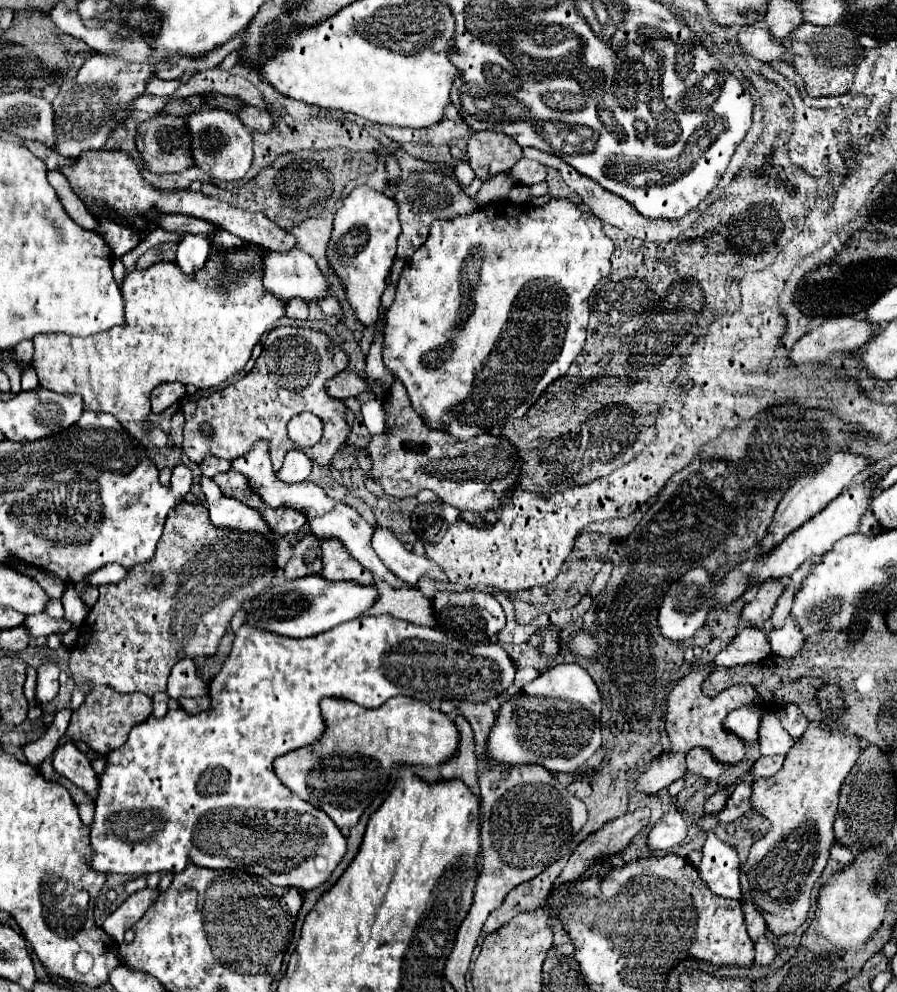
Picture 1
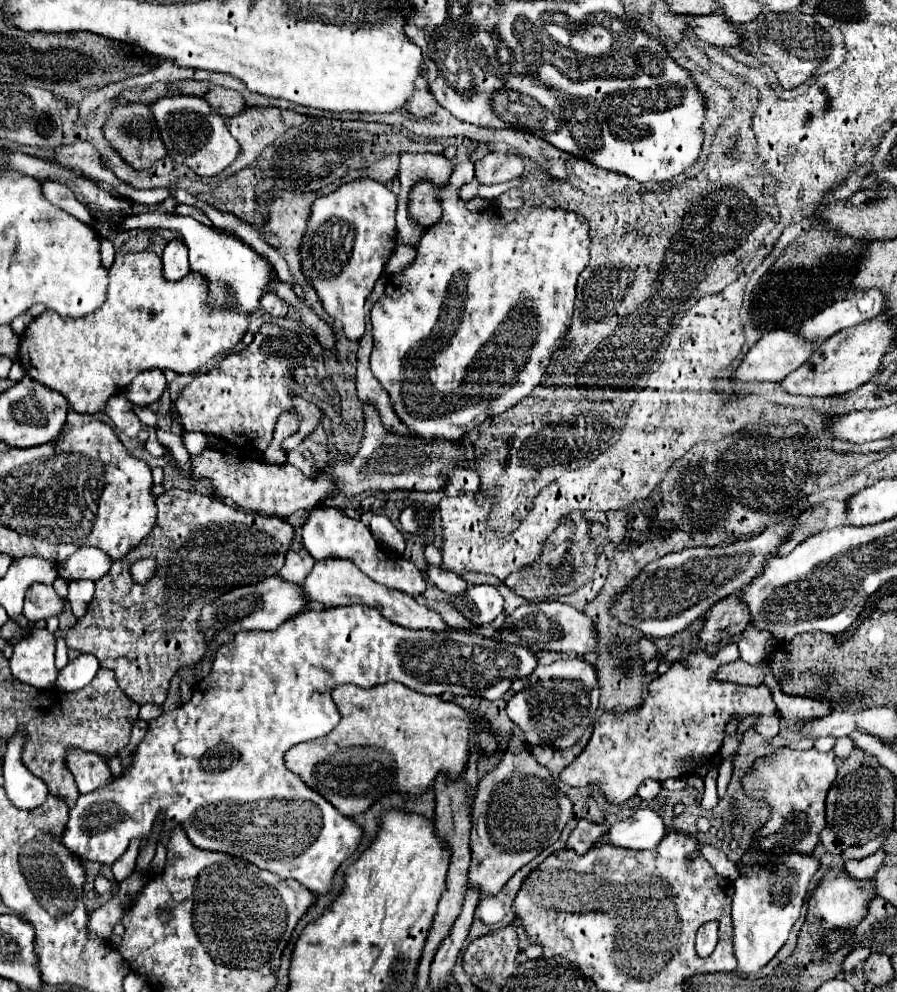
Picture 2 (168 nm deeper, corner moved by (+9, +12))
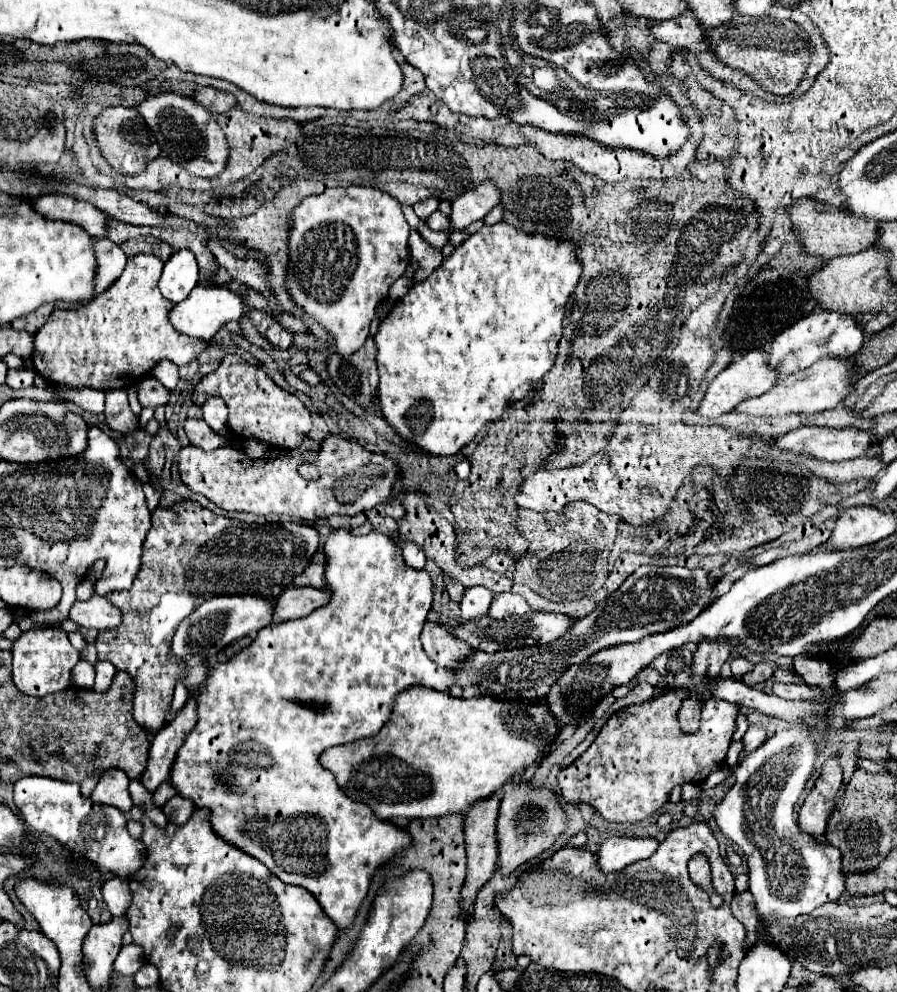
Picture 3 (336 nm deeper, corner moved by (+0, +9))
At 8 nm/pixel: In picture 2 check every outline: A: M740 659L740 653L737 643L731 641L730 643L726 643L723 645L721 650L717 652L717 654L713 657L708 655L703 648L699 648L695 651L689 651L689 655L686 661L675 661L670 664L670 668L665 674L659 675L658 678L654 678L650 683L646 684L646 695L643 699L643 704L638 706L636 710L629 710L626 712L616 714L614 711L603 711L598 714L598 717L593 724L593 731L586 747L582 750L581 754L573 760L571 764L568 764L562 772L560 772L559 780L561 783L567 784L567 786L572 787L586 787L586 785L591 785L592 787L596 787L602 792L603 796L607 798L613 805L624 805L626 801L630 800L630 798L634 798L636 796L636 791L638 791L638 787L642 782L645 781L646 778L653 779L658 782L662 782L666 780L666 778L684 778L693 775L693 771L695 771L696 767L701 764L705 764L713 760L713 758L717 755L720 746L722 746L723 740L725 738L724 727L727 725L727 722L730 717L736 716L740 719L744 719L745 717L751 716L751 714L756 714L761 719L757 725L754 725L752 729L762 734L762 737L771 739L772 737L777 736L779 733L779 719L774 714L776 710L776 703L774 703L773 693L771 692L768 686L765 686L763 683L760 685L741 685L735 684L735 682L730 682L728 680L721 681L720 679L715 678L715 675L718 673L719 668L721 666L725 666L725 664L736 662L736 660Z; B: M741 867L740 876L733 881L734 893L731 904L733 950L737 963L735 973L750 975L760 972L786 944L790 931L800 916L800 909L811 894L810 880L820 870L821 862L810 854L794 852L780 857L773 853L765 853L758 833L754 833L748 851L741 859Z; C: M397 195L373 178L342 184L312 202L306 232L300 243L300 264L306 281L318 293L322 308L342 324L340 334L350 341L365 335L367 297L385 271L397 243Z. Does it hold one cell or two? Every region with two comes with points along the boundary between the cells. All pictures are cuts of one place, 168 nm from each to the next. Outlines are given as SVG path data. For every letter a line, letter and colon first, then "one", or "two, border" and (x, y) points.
A: one
B: one
C: one

